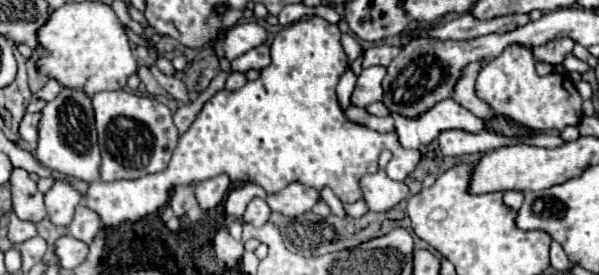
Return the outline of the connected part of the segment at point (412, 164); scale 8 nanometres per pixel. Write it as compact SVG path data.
M312 17L284 27L274 37L272 63L260 71L256 81L248 81L238 91L222 89L212 99L208 99L192 127L180 135L180 141L172 153L172 161L162 173L152 173L132 181L94 181L86 191L86 207L94 209L108 227L118 227L124 221L138 221L150 213L156 213L168 203L172 187L194 185L222 173L226 173L234 183L256 183L266 193L276 193L292 181L300 181L316 191L330 187L342 203L354 203L362 199L360 177L378 171L378 157L382 151L392 153L392 159L386 165L386 175L390 179L404 181L416 169L422 153L418 149L402 149L396 131L378 133L364 125L352 123L344 115L336 99L336 85L344 71L348 71L348 61L340 45L338 25L332 25L322 17Z

